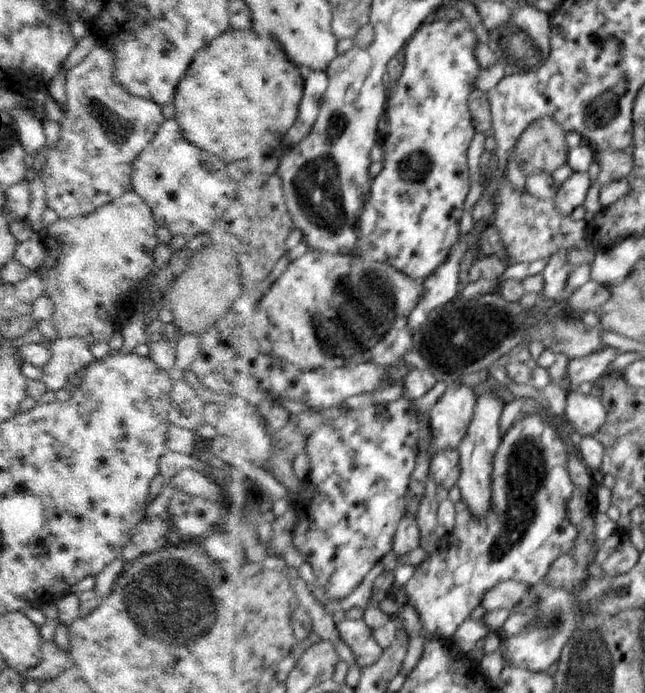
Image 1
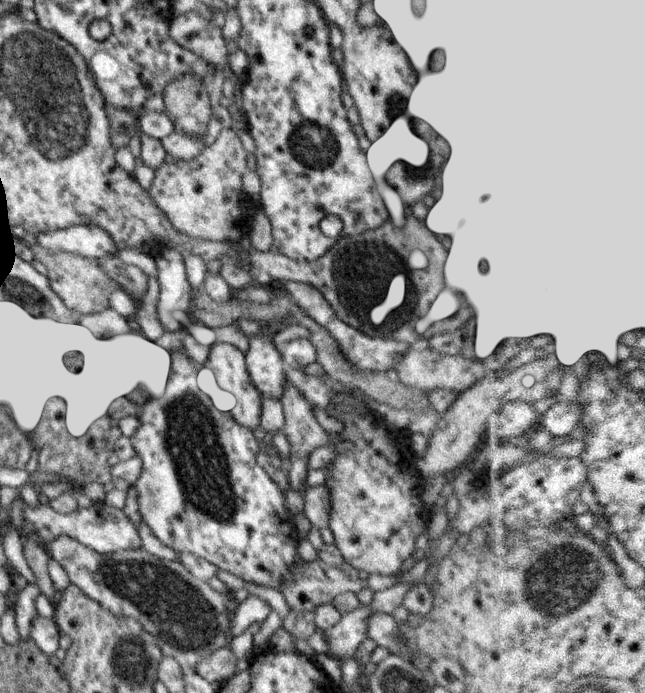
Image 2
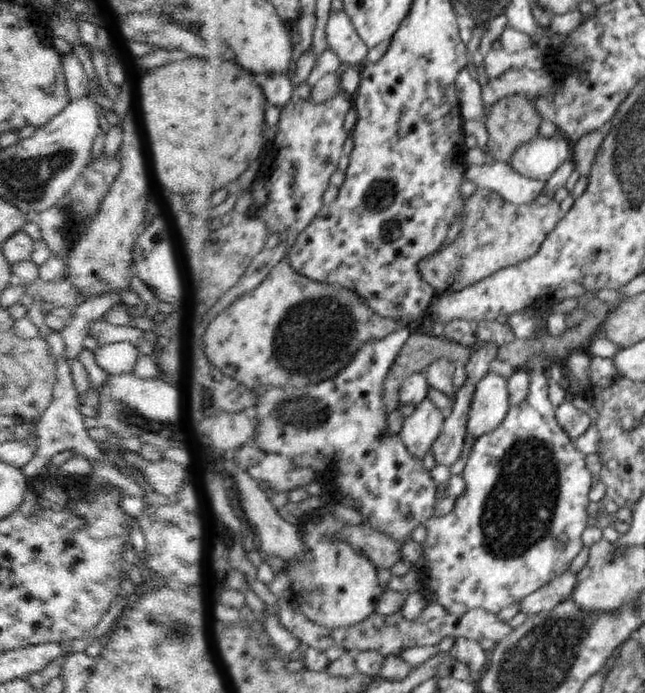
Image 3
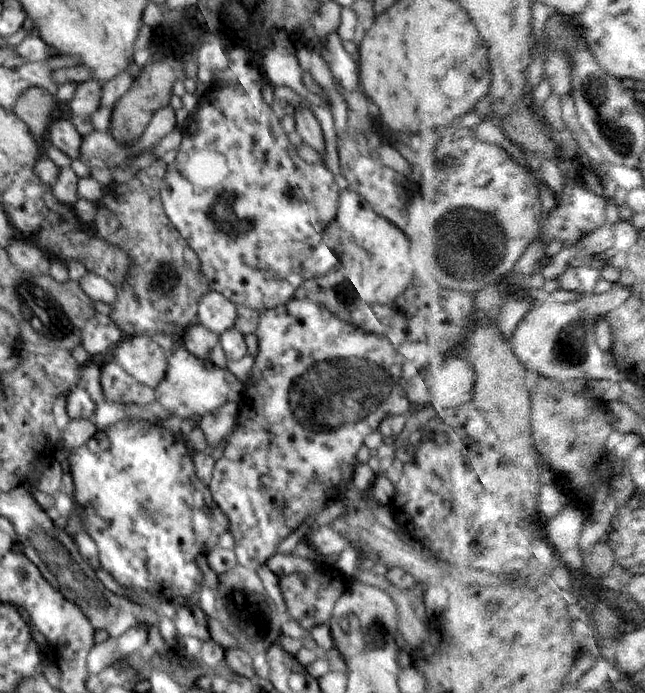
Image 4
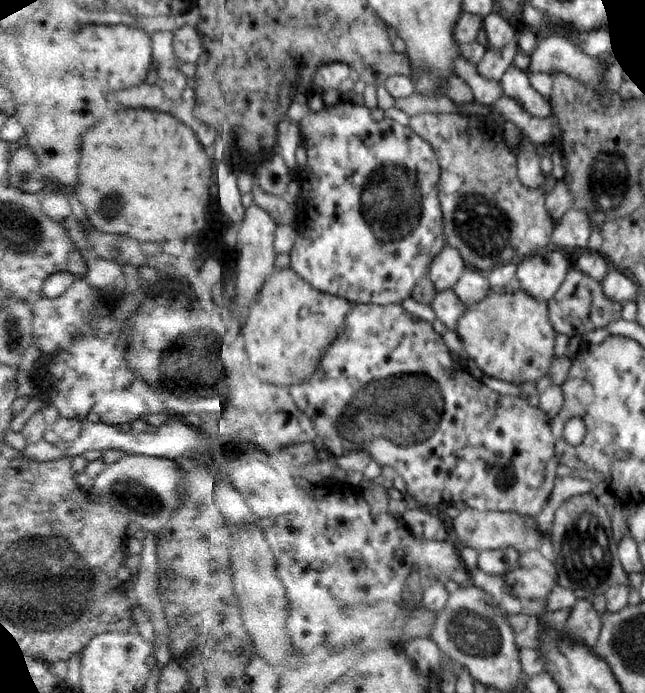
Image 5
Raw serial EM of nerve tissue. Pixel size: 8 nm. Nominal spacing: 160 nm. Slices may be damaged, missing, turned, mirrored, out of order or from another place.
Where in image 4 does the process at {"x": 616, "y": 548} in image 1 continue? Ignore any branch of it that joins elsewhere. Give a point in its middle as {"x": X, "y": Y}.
{"x": 14, "y": 578}

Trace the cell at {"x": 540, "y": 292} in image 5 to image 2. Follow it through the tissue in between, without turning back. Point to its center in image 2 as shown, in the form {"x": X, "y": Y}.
{"x": 226, "y": 372}

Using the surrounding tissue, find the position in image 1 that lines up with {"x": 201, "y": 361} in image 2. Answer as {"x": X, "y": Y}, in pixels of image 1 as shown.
{"x": 531, "y": 384}

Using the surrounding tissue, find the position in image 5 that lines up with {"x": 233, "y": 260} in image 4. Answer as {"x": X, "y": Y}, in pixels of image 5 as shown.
{"x": 407, "y": 246}

